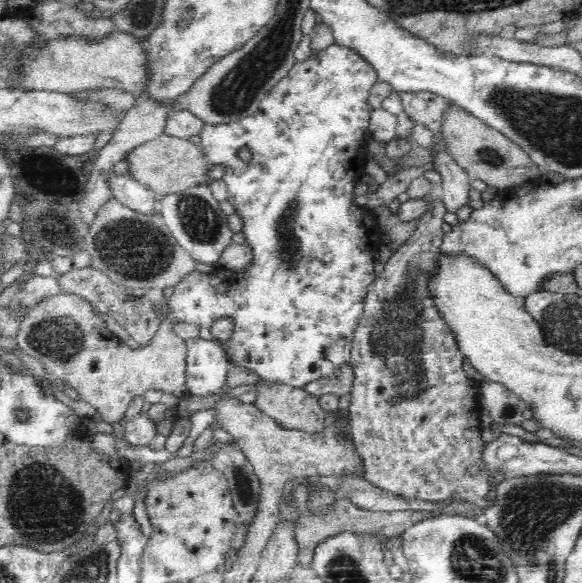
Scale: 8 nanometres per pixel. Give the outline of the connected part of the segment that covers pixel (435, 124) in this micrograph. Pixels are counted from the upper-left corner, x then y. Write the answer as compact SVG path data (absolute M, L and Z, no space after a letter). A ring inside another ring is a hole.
M428 90L397 93L412 121L427 128L434 136L442 132L444 114L454 106L454 102Z

